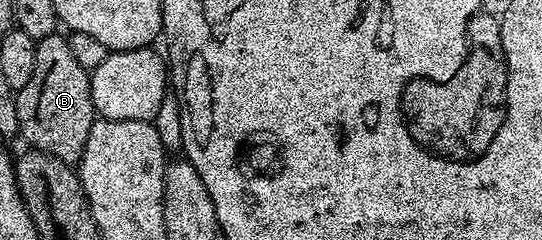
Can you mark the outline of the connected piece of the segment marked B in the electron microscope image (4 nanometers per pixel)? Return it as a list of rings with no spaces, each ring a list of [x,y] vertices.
[[[55,33],[39,39],[34,48],[36,65],[32,77],[28,85],[16,91],[18,135],[26,138],[30,142],[27,144],[35,151],[43,151],[71,165],[77,164],[96,118],[90,92],[90,72],[76,61],[65,34]]]

